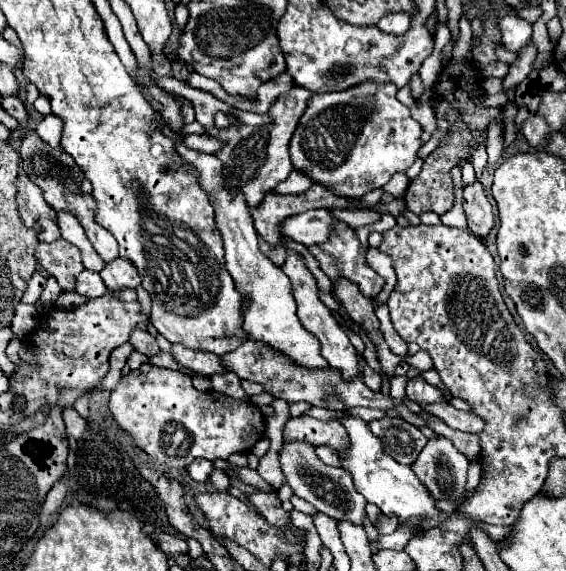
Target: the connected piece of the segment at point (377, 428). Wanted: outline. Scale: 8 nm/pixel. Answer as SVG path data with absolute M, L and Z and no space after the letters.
M385 416L381 420L371 420L369 428L381 440L385 452L401 464L413 464L427 442L423 432L403 418Z

